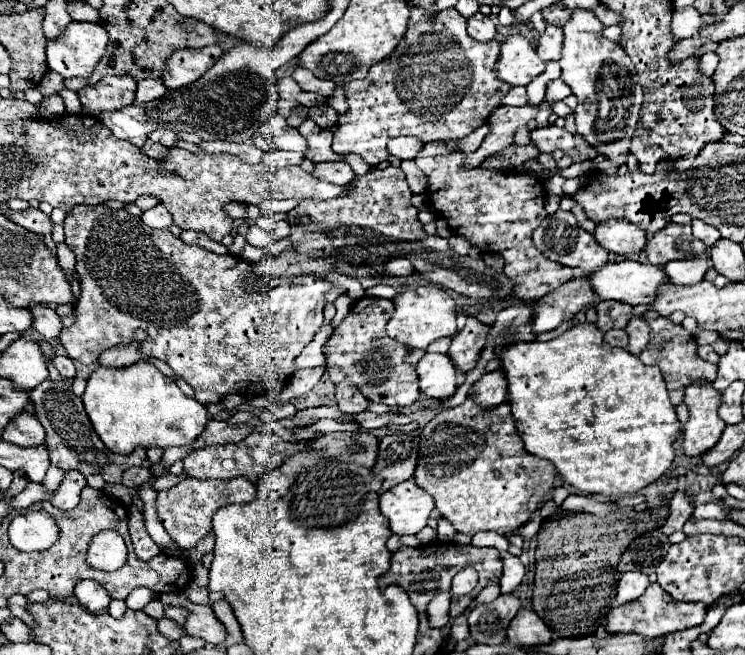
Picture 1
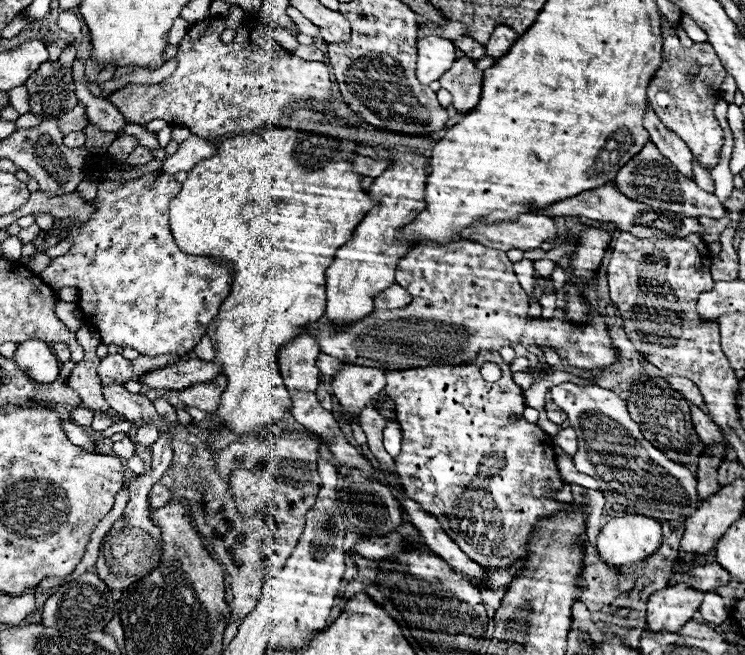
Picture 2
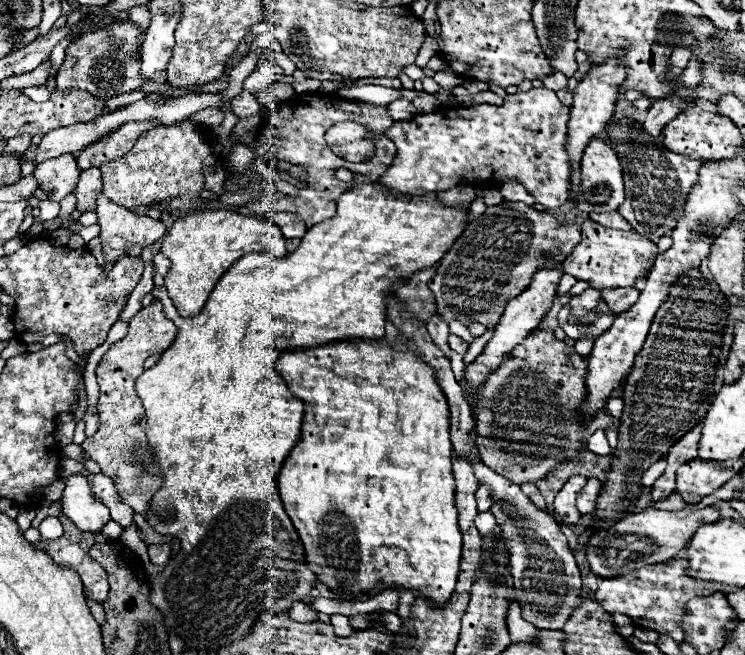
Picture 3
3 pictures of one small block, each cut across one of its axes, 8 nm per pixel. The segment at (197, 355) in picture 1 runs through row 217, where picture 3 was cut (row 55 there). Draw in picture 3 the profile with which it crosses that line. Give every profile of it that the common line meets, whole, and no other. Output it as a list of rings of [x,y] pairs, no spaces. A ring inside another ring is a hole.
[[[116,22],[110,28],[102,28],[96,32],[88,32],[86,36],[74,40],[66,50],[64,66],[60,68],[56,76],[56,88],[68,90],[78,88],[86,90],[96,98],[112,98],[116,94],[132,92],[142,86],[142,74],[140,74],[140,48],[138,48],[138,36],[140,30],[132,22]]]

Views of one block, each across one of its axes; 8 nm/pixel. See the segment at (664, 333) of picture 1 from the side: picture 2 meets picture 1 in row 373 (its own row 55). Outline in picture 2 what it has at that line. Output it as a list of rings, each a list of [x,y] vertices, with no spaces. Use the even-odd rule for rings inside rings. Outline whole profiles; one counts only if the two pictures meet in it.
[[[662,18],[662,32],[664,32],[662,64],[658,66],[656,74],[648,84],[648,100],[652,108],[658,112],[658,118],[666,124],[666,128],[676,132],[706,168],[714,168],[718,164],[720,148],[724,144],[724,130],[720,128],[712,110],[720,96],[720,84],[726,78],[726,70],[710,44],[700,42],[690,48],[684,48],[678,42],[676,26],[666,22],[664,18]],[[690,68],[696,70],[694,80],[688,80]]]

